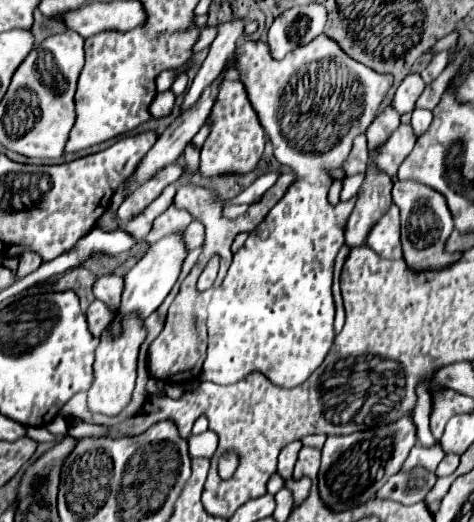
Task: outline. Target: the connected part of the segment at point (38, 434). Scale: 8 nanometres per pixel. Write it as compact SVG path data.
M30 427L30 429L26 431L26 435L28 435L30 439L34 439L34 441L38 441L38 443L44 443L44 441L56 443L56 441L62 441L62 439L64 439L64 435L53 435L46 427Z

